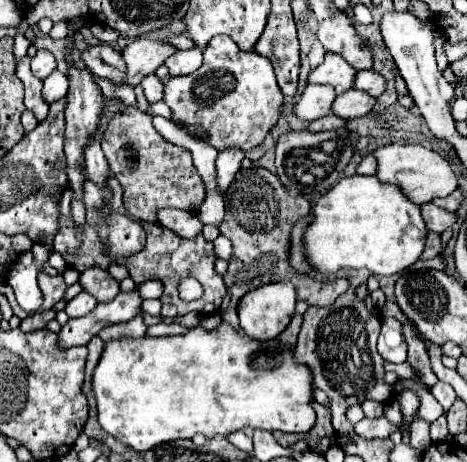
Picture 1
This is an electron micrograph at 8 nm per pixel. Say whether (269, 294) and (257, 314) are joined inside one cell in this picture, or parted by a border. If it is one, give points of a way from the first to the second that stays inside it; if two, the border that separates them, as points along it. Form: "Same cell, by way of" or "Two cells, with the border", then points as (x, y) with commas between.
Same cell, by way of (260, 304)

